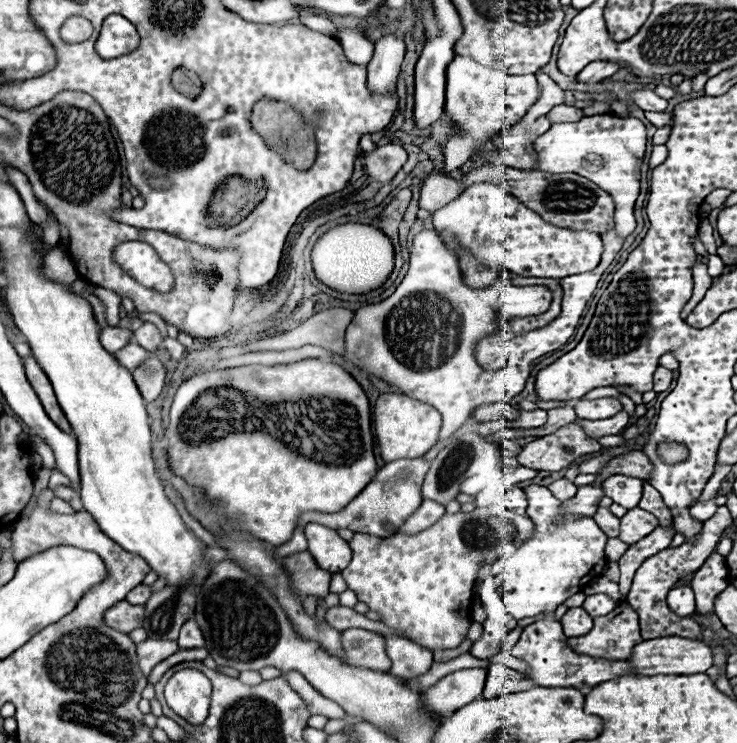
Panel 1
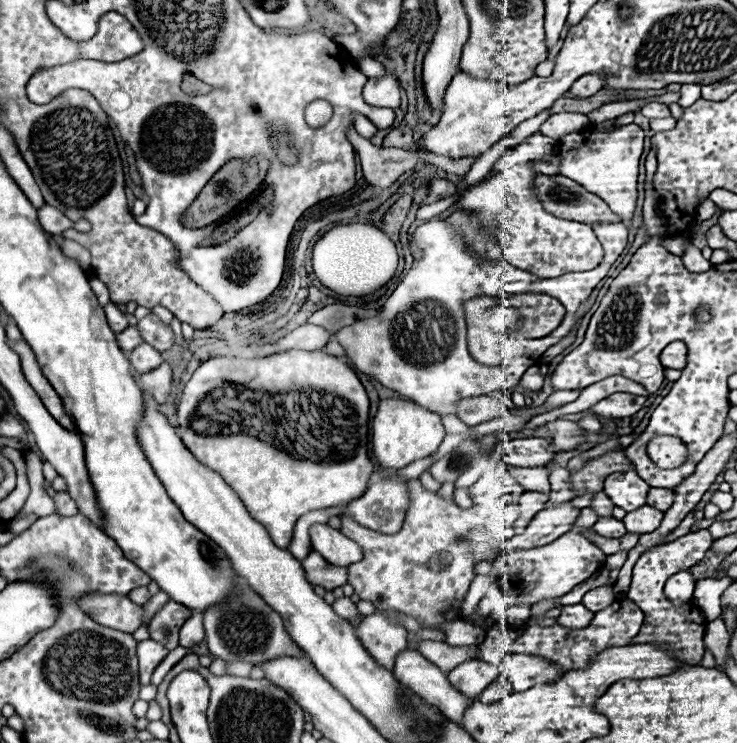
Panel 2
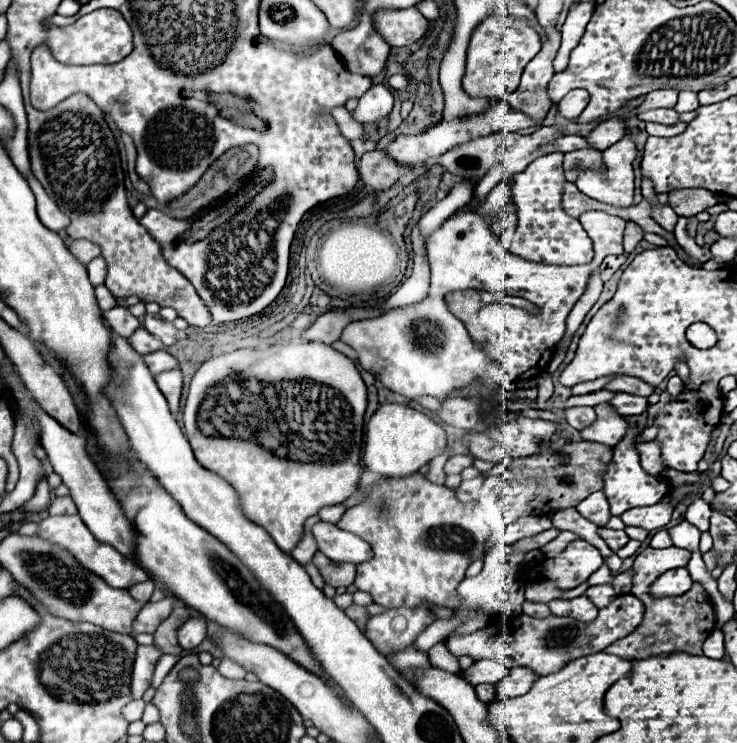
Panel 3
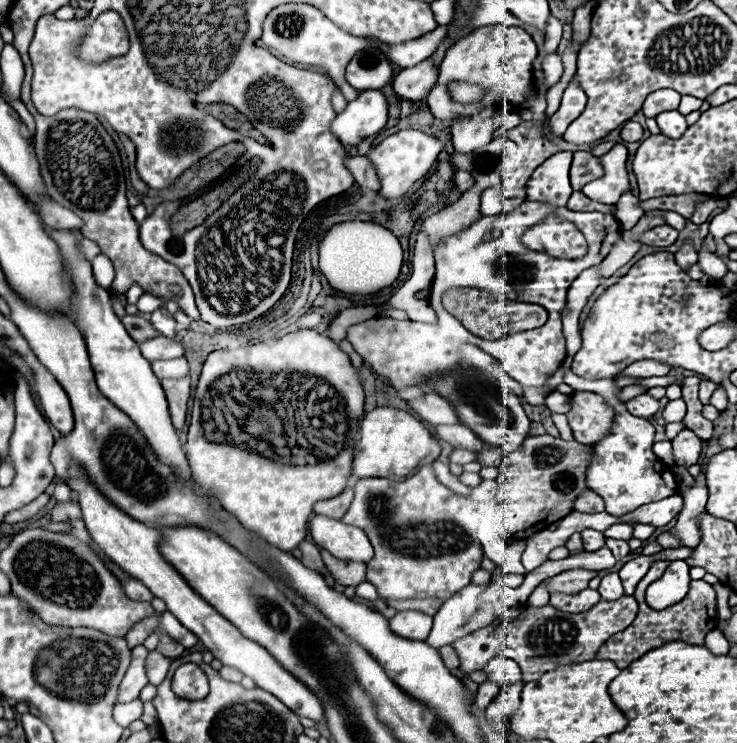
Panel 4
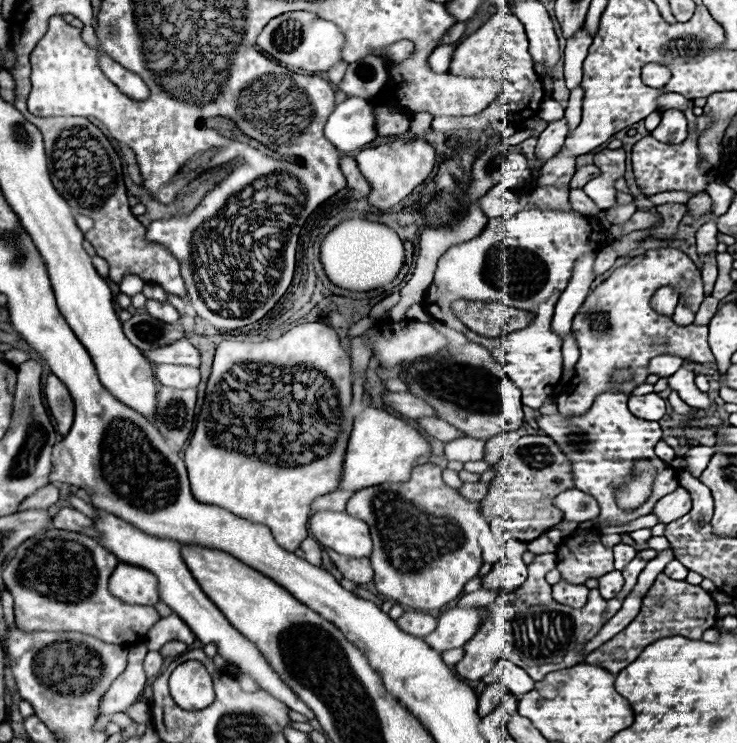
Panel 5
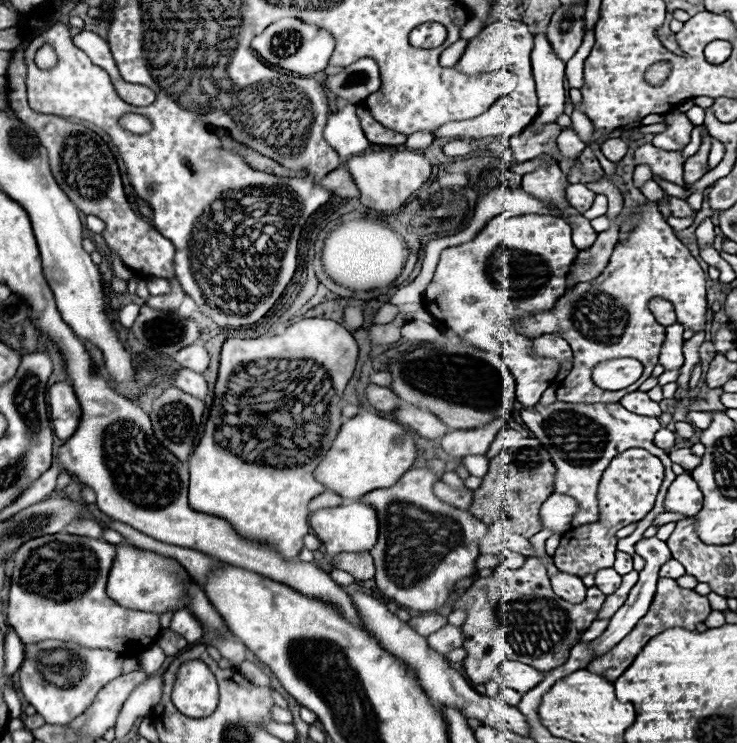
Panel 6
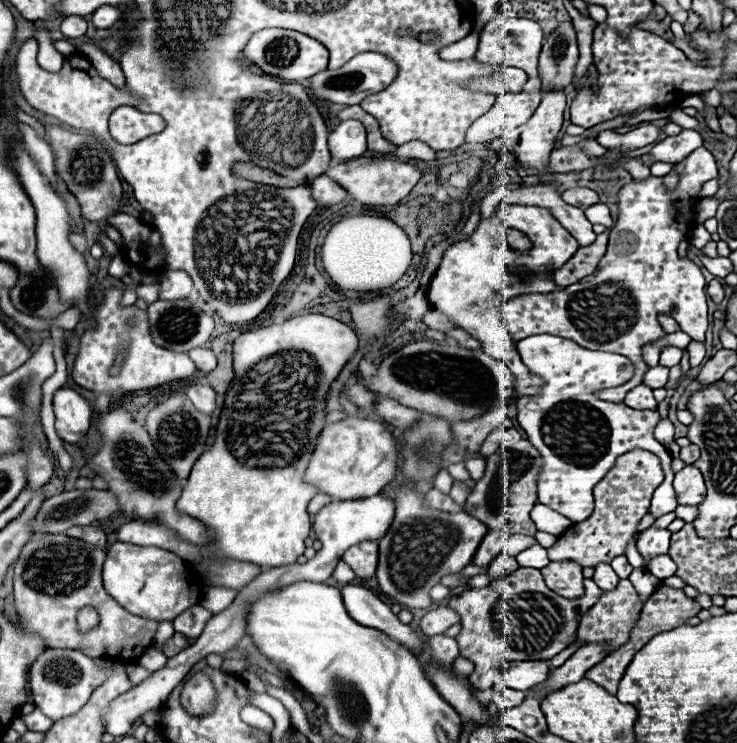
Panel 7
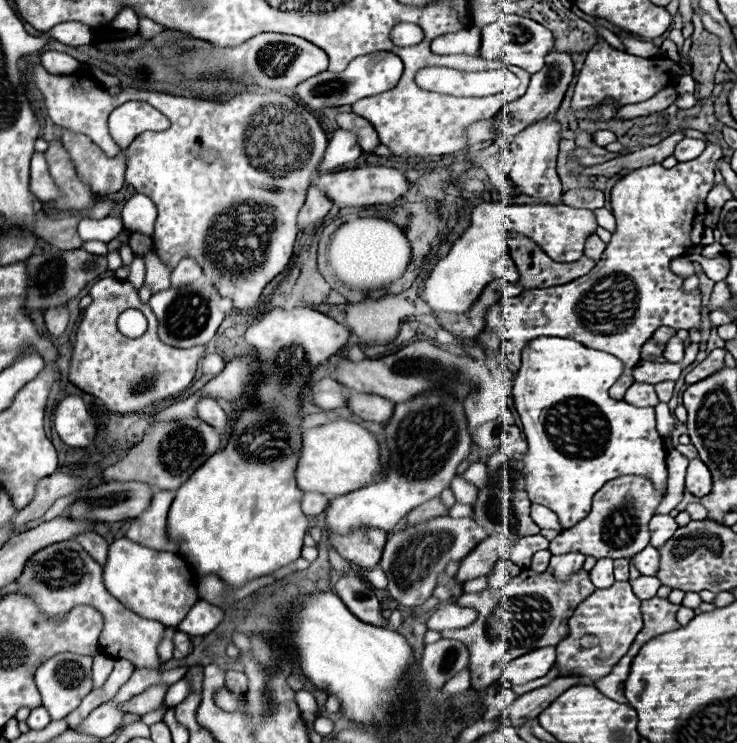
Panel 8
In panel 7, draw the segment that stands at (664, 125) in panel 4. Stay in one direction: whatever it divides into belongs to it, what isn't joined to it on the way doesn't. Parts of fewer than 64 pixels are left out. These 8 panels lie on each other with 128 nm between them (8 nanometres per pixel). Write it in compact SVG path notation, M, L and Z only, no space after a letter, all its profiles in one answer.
M682 130L678 136L668 136L666 140L662 140L660 144L656 144L652 148L652 162L674 162L678 164L680 160L684 160L690 152L694 152L696 148L700 148L702 136L694 130Z

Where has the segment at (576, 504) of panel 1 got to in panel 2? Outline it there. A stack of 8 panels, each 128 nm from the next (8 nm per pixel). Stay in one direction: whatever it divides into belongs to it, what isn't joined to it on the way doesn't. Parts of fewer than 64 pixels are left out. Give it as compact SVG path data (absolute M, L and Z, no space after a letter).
M570 502L556 508L542 510L538 512L538 516L534 516L534 520L530 520L524 534L510 538L504 544L504 548L508 552L508 550L528 550L528 548L546 546L554 542L558 536L562 536L564 532L568 532L578 514L580 510L574 510Z

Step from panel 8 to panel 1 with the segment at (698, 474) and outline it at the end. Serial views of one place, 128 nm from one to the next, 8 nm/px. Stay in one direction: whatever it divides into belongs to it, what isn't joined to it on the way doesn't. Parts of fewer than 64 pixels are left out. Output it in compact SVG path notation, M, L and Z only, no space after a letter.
M632 508L620 520L622 520L620 540L626 544L634 544L634 542L642 540L658 526L658 518L642 508Z

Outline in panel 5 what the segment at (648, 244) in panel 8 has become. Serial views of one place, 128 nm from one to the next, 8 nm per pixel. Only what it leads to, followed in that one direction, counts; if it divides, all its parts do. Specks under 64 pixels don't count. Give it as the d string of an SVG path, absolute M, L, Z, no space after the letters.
M650 248L644 254L630 258L586 296L582 308L572 320L572 334L576 338L580 358L571 384L566 384L562 394L556 398L558 412L564 416L584 414L597 396L612 390L608 378L614 368L632 368L636 374L634 380L618 388L622 394L632 394L632 390L644 384L648 378L648 362L660 354L674 354L704 366L716 362L706 342L708 326L676 326L672 320L668 320L668 316L658 316L650 308L652 294L662 286L674 286L684 298L684 304L698 312L704 300L702 276L690 256L676 248Z

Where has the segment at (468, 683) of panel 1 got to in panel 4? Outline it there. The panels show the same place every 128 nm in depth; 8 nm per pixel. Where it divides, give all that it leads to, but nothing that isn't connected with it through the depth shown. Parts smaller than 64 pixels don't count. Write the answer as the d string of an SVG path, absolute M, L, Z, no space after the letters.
M496 656L494 660L490 660L490 664L486 664L486 668L482 672L488 676L490 682L496 682L498 686L522 682L520 666L514 664L514 660L506 658L506 656Z

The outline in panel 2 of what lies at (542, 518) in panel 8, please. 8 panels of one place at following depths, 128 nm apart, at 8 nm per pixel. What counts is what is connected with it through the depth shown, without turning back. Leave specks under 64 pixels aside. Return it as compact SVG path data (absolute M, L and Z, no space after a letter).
M598 492L598 494L594 494L594 498L590 500L590 506L588 506L588 508L592 508L592 510L598 514L598 518L610 518L614 504L612 504L612 500L610 500L604 492Z

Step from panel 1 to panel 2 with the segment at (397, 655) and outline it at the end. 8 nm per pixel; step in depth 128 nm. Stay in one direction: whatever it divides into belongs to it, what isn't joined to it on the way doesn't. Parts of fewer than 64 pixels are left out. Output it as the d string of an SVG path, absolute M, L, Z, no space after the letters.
M402 650L396 656L396 666L394 666L394 676L398 676L398 680L402 680L404 686L408 686L414 694L418 694L424 702L428 702L430 706L436 706L448 720L452 720L454 724L462 726L462 718L470 706L470 698L466 700L466 696L462 692L458 692L446 678L446 674L438 668L434 668L434 664L430 664L424 656L420 656L420 652L416 650Z

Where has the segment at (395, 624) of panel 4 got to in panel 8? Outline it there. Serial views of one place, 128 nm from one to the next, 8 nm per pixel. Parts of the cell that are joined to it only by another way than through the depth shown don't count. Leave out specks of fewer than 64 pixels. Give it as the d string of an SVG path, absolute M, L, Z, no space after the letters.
M444 604L428 618L428 630L456 630L466 628L478 618L474 608L464 608L458 604Z

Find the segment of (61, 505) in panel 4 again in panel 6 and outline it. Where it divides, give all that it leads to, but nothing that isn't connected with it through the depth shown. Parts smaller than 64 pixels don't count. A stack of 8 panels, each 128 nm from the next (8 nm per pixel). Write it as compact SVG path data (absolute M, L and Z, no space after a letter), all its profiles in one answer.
M82 518L70 526L64 528L66 534L76 534L76 536L86 536L86 538L102 538L102 526L94 520L88 520L88 518Z

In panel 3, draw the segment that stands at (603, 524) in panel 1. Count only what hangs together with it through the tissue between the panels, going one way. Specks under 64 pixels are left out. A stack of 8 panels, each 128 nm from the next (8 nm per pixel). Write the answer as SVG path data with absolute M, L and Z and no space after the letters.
M598 528L598 534L606 540L606 544L610 546L612 552L618 552L622 546L626 546L626 542L630 540L626 536L624 530L608 530L608 528Z

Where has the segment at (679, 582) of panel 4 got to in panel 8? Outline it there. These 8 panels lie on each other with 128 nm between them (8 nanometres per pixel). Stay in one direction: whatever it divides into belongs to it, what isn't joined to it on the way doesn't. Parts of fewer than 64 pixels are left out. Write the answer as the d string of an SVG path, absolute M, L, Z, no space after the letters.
M648 544L644 550L634 554L630 562L638 568L642 576L654 576L654 570L658 570L658 550Z

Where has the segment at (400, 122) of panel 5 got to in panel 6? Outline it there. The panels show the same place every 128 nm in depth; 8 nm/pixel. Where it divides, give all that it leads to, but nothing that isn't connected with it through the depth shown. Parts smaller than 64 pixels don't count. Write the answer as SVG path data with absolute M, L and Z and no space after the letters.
M358 106L358 118L360 118L360 122L362 122L362 128L364 128L364 132L366 132L366 138L368 138L372 144L400 146L400 144L406 142L404 136L400 136L400 134L384 128L382 124L378 124L378 122L370 116L370 112L368 112L366 108L362 108L362 106Z

